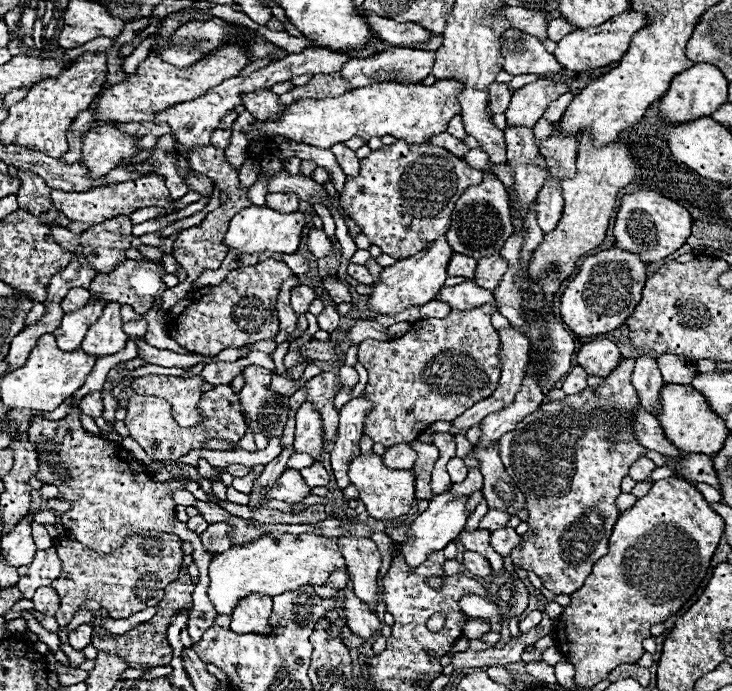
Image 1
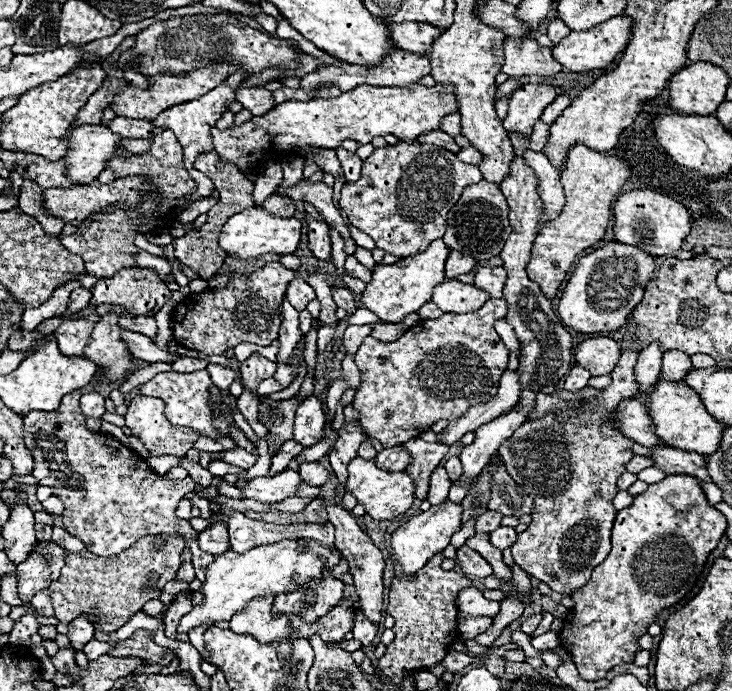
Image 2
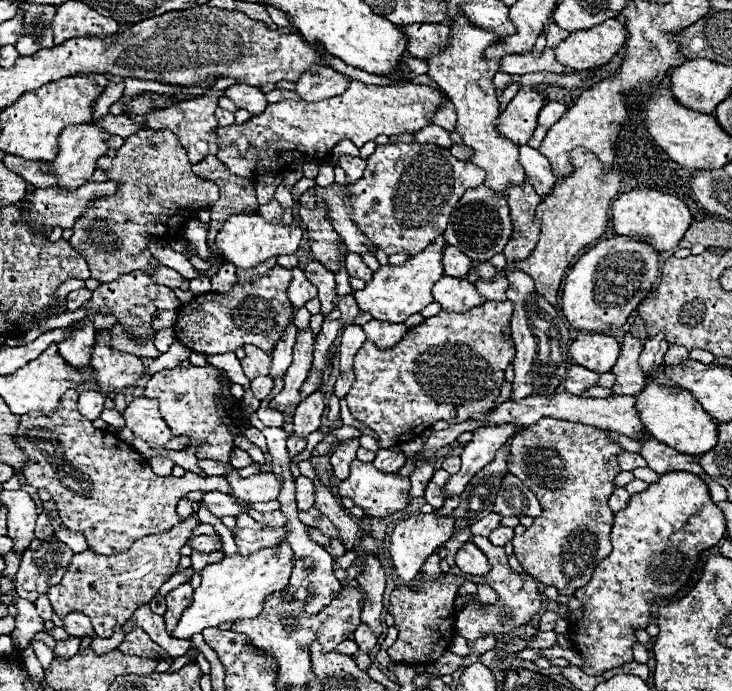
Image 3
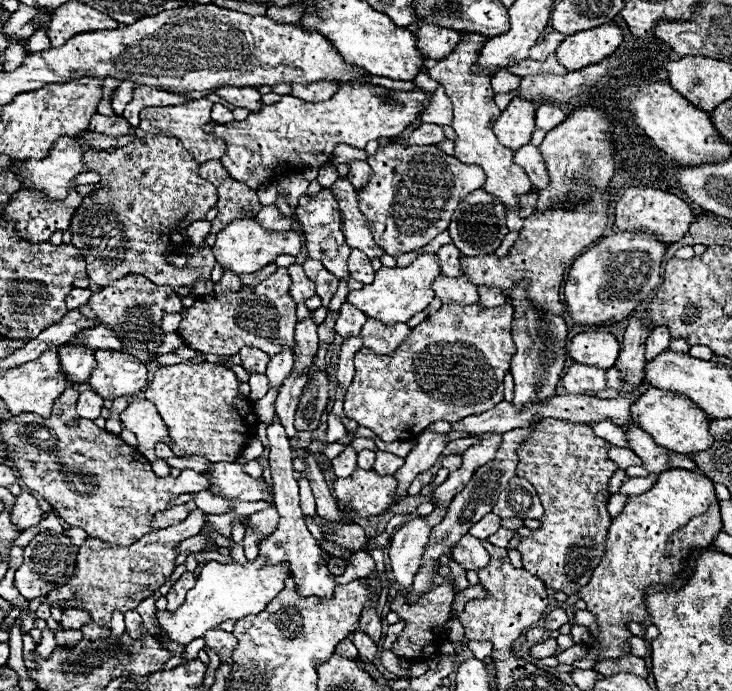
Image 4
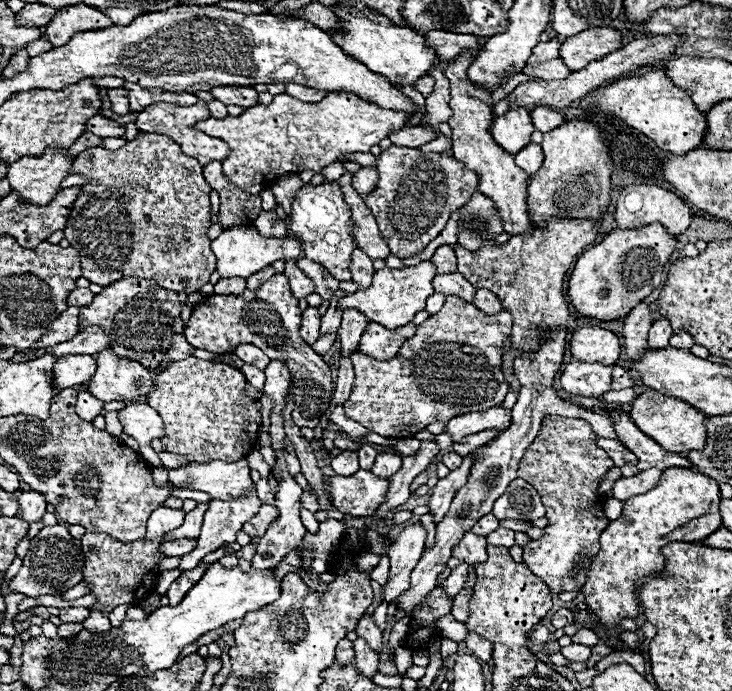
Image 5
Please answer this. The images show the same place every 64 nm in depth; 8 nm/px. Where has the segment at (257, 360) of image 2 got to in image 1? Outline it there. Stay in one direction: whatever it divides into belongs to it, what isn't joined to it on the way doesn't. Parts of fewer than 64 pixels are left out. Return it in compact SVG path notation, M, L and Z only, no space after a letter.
M250 364L242 370L242 376L246 384L240 392L240 404L248 414L252 426L264 432L266 438L280 436L288 422L290 410L286 396L276 396L274 392L266 390L266 384L270 384L274 372Z

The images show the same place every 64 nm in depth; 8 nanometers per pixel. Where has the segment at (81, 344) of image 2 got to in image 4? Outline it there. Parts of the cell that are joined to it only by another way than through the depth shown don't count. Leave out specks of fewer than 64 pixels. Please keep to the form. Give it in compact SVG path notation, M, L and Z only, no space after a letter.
M60 348L60 370L70 384L82 384L90 378L92 370L96 368L96 360L92 352L84 352L82 348Z

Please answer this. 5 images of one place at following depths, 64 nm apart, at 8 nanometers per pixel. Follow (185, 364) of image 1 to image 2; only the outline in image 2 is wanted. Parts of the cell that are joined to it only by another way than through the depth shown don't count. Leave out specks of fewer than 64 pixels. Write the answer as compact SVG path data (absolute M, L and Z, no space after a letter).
M130 332L128 338L124 338L124 344L126 344L126 350L130 350L132 356L136 356L138 360L144 360L144 362L168 362L168 360L176 360L172 358L166 350L160 350L148 336L144 334L136 334L136 332Z

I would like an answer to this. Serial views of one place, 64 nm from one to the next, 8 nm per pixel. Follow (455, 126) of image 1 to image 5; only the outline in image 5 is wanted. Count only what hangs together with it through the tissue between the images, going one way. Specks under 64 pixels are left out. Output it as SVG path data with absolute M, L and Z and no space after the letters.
M440 60L438 64L434 64L434 68L430 72L436 78L434 92L426 98L426 112L428 112L430 124L448 122L448 118L452 116L452 110L448 106L448 80L444 76L444 64L448 64L448 62Z

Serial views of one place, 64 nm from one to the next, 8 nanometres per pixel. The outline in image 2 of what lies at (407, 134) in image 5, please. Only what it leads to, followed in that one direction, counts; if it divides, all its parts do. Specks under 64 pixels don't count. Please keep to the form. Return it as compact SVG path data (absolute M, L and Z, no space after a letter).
M430 130L430 132L424 132L420 138L418 138L420 144L434 144L434 146L442 146L450 152L458 152L460 146L454 142L454 138L442 130Z

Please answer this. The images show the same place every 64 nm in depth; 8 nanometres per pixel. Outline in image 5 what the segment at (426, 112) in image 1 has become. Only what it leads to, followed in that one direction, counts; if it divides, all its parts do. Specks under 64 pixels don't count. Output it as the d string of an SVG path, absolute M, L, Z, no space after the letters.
M332 92L320 102L302 102L288 94L278 94L264 106L246 108L240 116L206 118L194 124L208 136L220 138L230 146L230 158L222 162L228 180L248 192L260 194L264 184L274 182L286 174L300 174L304 170L322 172L334 162L348 162L342 156L356 152L370 152L374 144L388 136L388 132L402 128L408 116L396 110L386 110L352 96L352 92Z

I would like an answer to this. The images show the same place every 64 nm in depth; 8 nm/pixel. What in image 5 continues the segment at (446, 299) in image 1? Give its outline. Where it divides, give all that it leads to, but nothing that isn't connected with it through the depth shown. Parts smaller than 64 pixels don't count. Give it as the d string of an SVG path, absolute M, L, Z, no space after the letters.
M452 272L452 274L438 274L434 280L432 280L432 286L436 292L442 292L446 296L454 294L454 296L460 296L462 300L468 300L472 302L474 298L474 288L472 284L468 284L468 280L460 274L460 272Z

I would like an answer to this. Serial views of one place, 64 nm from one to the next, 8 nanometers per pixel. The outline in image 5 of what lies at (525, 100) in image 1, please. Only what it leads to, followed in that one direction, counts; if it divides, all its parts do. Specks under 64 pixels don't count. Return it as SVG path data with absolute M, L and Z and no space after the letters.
M526 108L510 110L504 116L492 122L492 136L500 148L508 154L520 152L530 142L530 134L534 132L530 112Z

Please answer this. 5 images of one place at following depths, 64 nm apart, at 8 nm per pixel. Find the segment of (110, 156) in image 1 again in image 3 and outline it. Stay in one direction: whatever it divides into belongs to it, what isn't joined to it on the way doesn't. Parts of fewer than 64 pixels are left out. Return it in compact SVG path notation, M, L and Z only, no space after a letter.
M88 124L88 126L72 126L72 128L66 128L60 138L58 138L58 154L56 154L56 160L50 160L48 162L48 172L56 178L56 186L54 188L60 188L60 190L72 190L72 188L78 188L86 182L86 178L92 176L92 172L96 170L96 160L98 156L104 156L108 152L108 146L106 146L106 138L110 134Z

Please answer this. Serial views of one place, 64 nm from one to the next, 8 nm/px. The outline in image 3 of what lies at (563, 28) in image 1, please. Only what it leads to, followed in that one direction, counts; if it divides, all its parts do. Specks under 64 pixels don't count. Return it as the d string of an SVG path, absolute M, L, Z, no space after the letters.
M550 24L548 32L546 32L546 48L556 48L566 36L568 36L568 32L558 28L556 24Z

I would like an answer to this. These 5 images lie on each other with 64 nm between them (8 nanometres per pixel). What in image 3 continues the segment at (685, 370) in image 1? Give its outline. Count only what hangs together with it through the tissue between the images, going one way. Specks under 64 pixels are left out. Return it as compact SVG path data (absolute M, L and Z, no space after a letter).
M670 344L666 356L664 356L664 362L666 364L678 364L680 360L688 360L688 348L680 346L680 344Z

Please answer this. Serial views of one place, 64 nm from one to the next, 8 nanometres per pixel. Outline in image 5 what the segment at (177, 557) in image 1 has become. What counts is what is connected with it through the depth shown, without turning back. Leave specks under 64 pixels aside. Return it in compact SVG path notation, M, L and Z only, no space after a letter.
M198 504L192 512L186 514L184 524L176 530L170 530L164 538L160 540L136 540L136 542L120 542L114 540L108 534L102 532L86 532L82 538L82 548L84 548L84 582L94 584L94 594L98 596L100 602L96 606L104 612L110 614L116 606L120 604L138 604L148 592L154 590L156 578L158 578L158 568L156 564L164 558L158 552L158 546L166 540L176 540L176 538L196 538L202 528L202 516L208 510L208 504Z

